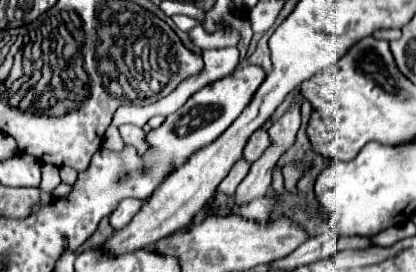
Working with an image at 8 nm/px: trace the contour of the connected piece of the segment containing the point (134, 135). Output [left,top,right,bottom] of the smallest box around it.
[119,124,149,156]

